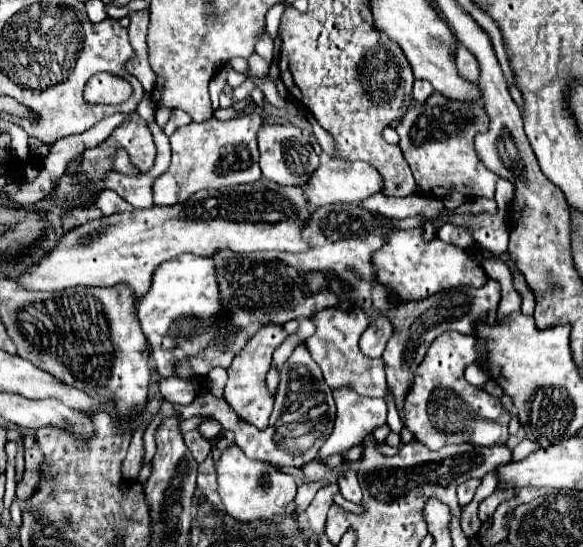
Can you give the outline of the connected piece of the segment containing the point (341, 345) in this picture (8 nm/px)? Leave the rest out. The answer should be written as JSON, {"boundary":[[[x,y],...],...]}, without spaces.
{"boundary":[[[324,308],[310,318],[316,326],[316,332],[304,342],[310,350],[312,358],[324,372],[326,384],[336,390],[342,386],[350,386],[360,396],[380,398],[386,392],[386,376],[384,376],[384,360],[382,358],[368,358],[360,352],[358,340],[362,332],[368,328],[368,316],[362,308]]]}

